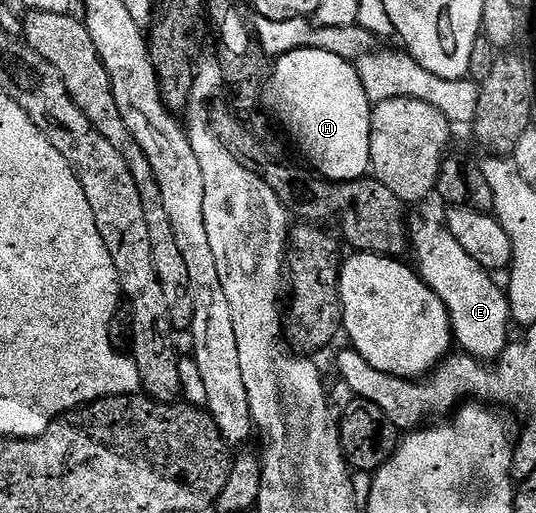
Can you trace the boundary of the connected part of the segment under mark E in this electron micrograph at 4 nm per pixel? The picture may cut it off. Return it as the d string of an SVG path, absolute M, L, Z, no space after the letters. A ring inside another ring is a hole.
M429 219L414 220L409 231L413 253L415 249L416 270L445 303L456 344L476 360L484 363L498 360L511 339L511 306L504 288L498 286L492 278L494 276L457 243L444 224Z

